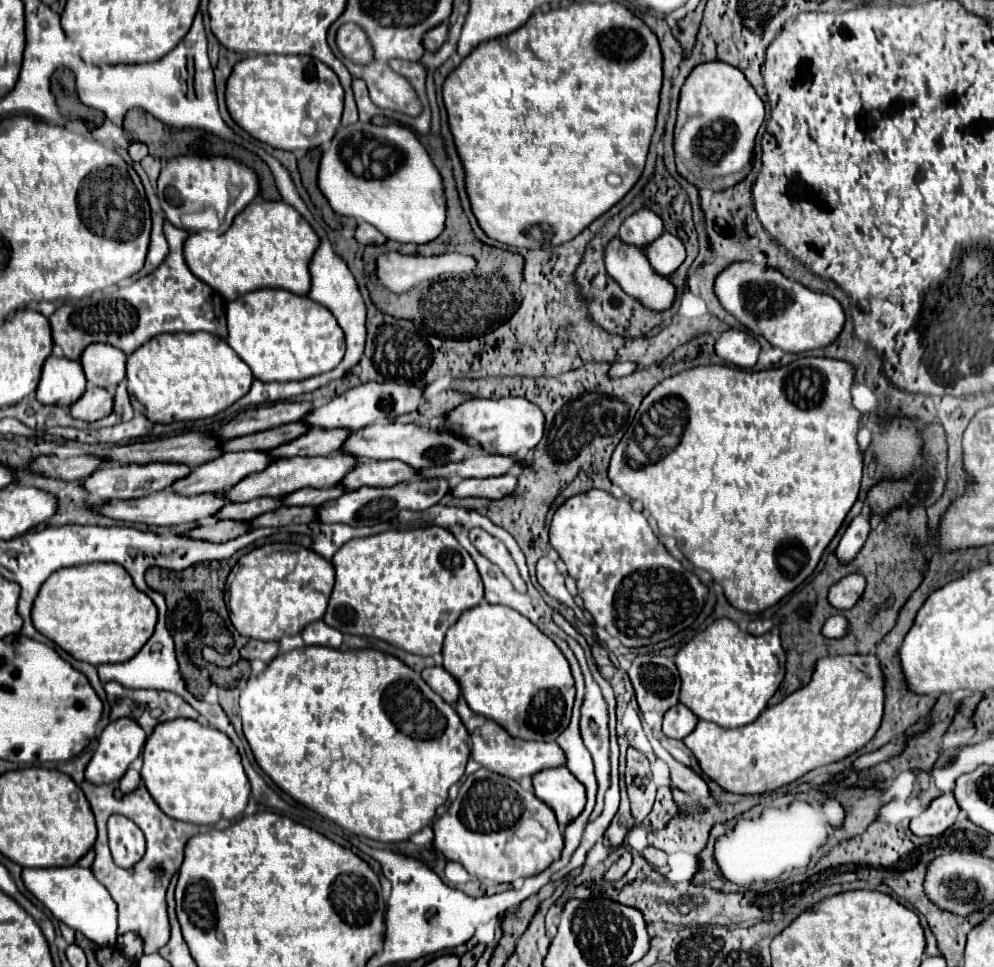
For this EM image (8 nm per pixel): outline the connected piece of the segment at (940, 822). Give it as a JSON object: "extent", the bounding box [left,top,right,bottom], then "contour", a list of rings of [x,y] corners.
{"extent":[909,793,959,837],"contour":[[[945,793],[945,795],[935,797],[931,805],[927,807],[927,811],[913,817],[909,829],[917,837],[933,837],[933,835],[943,833],[947,827],[951,827],[957,815],[959,815],[959,805],[955,797],[951,793]]]}

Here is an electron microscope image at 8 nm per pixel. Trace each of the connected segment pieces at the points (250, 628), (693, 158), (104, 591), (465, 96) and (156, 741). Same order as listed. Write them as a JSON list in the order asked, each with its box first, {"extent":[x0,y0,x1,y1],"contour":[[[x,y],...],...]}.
[{"extent":[227,543,335,641],"contour":[[[295,543],[263,545],[259,549],[249,551],[247,555],[243,555],[227,579],[227,599],[229,599],[231,623],[239,631],[239,635],[249,637],[249,639],[279,641],[285,635],[297,635],[303,631],[305,625],[309,625],[325,615],[333,583],[335,583],[335,569],[333,569],[331,561],[323,559],[321,555],[313,553],[311,549],[305,549]]]},{"extent":[675,61,763,191],"contour":[[[707,61],[697,65],[687,81],[681,87],[681,99],[677,109],[677,125],[675,125],[675,161],[679,173],[701,187],[711,187],[713,191],[727,189],[747,177],[751,171],[751,157],[755,147],[755,135],[757,129],[763,123],[763,101],[751,87],[751,83],[745,79],[745,75],[723,61]]]},{"extent":[31,563,155,665],"contour":[[[91,563],[55,571],[43,585],[31,611],[33,625],[75,659],[101,665],[129,661],[153,635],[155,603],[141,593],[117,563]]]},{"extent":[443,1,663,249],"contour":[[[579,1],[579,3],[571,3],[565,9],[535,13],[517,31],[481,43],[461,61],[457,69],[453,69],[447,75],[443,85],[443,103],[447,109],[449,129],[453,135],[457,155],[463,163],[465,191],[471,203],[471,211],[489,239],[495,239],[509,247],[527,247],[527,249],[555,247],[579,235],[591,221],[601,217],[607,209],[611,209],[617,201],[621,201],[627,195],[627,191],[637,183],[637,179],[643,173],[645,157],[653,137],[661,79],[663,79],[661,61],[663,57],[657,37],[625,5],[615,1],[603,5],[591,1]]]},{"extent":[141,719,251,825],"contour":[[[173,719],[173,723],[155,727],[145,741],[141,779],[165,815],[195,825],[235,819],[247,807],[251,791],[239,751],[231,739],[193,719]]]}]

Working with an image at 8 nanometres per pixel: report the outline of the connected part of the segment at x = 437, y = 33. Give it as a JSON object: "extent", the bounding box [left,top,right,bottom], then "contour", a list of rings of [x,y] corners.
{"extent":[423,21,447,51],"contour":[[[445,21],[443,25],[437,25],[437,29],[427,31],[427,33],[425,33],[425,39],[423,39],[423,45],[425,45],[425,49],[435,51],[435,49],[441,47],[445,41],[447,41],[447,21]]]}

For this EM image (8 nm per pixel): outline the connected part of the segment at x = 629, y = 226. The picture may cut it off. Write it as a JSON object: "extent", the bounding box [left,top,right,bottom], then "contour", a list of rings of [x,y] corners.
{"extent":[619,209,663,249],"contour":[[[639,209],[633,215],[629,215],[621,229],[619,229],[619,237],[625,243],[631,243],[639,249],[643,249],[647,243],[651,243],[653,239],[657,239],[663,233],[663,221],[661,217],[651,211],[651,209]]]}

